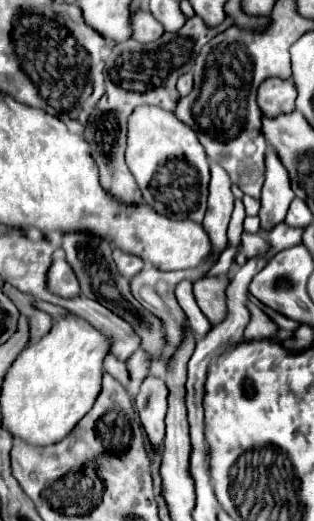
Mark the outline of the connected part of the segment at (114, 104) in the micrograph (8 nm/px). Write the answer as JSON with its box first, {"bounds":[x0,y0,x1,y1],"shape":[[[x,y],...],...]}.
{"bounds":[82,16,222,206],"shape":[[[194,16],[194,18],[188,18],[186,24],[176,34],[166,32],[164,38],[156,42],[140,44],[134,40],[126,40],[114,46],[110,58],[106,60],[106,70],[104,70],[106,94],[94,106],[90,120],[84,124],[82,136],[90,146],[90,156],[98,166],[102,188],[110,196],[114,196],[120,204],[126,204],[126,206],[142,204],[142,192],[138,190],[138,184],[134,182],[134,176],[130,174],[124,162],[128,116],[134,112],[136,106],[142,106],[142,104],[154,104],[174,112],[174,106],[178,104],[178,98],[180,98],[176,90],[178,76],[192,70],[194,58],[200,54],[200,48],[206,42],[210,42],[210,38],[214,38],[214,34],[220,30],[222,26],[210,28],[202,22],[202,18]]]}

